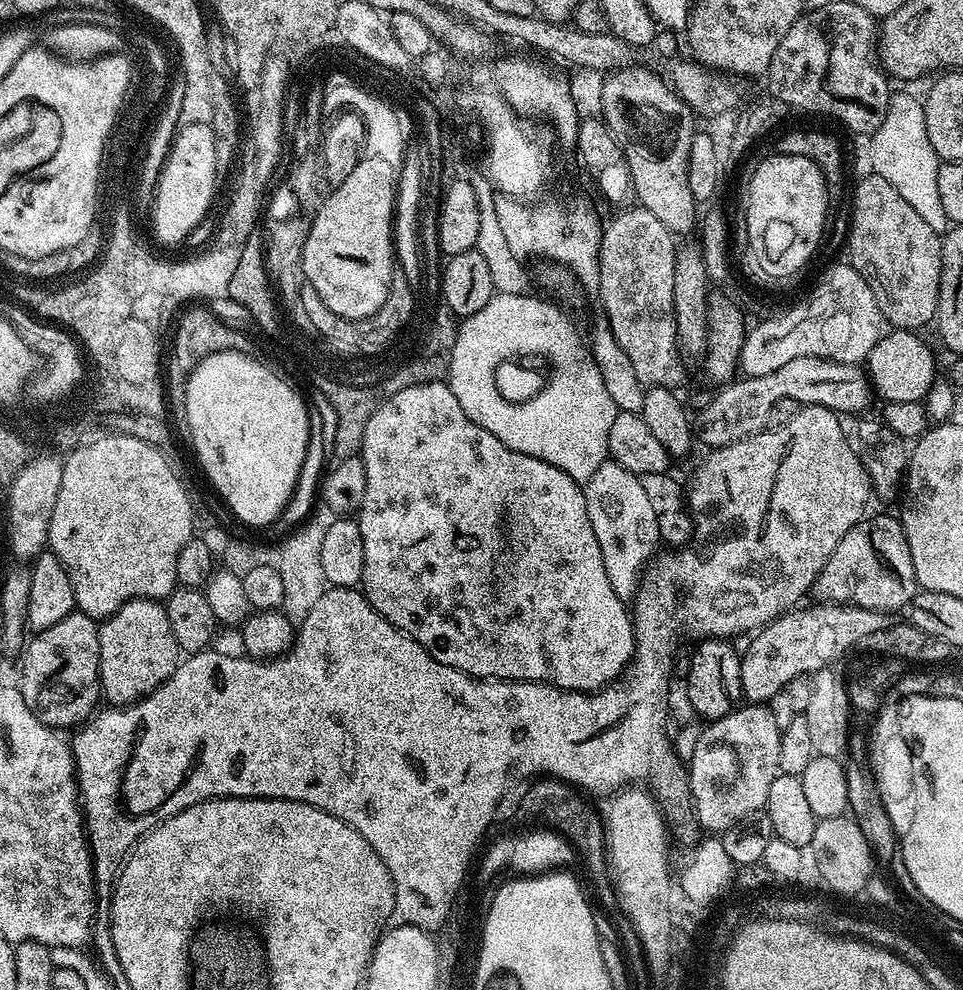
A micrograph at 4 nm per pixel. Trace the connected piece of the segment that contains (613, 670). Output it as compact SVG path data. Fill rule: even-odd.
M431 383L410 386L400 392L393 392L388 396L389 400L380 402L373 410L372 417L366 422L364 437L362 438L358 456L364 461L365 466L365 498L358 509L358 523L362 534L362 550L364 551L364 579L362 591L364 597L370 602L370 606L378 614L382 614L395 628L412 637L425 648L428 653L438 662L442 662L451 668L457 668L468 676L475 676L481 680L493 682L543 682L551 684L553 688L563 688L570 692L598 692L601 688L607 688L609 684L619 681L625 675L626 669L631 665L633 656L636 655L636 634L632 627L632 617L625 601L616 596L614 589L603 565L602 551L599 550L598 540L595 538L594 528L591 526L590 517L587 513L585 489L577 481L569 478L561 468L550 466L533 456L527 456L521 452L510 450L490 430L478 426L468 417L466 410L458 406L458 398L454 398L452 389L447 383Z

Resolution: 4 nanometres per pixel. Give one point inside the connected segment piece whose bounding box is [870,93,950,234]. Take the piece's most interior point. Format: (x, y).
(901, 153)

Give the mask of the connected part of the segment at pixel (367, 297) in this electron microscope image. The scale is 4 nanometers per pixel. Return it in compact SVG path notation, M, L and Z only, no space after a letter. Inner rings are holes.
M365 155L354 165L350 174L335 185L332 193L323 197L323 203L312 217L311 228L303 237L302 271L305 281L313 284L318 298L342 319L366 319L378 311L387 300L394 267L394 249L388 237L388 205L396 199L398 172L385 159Z

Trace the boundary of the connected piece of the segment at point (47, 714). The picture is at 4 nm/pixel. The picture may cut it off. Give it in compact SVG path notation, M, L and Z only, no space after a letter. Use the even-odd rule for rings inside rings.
M79 610L72 611L62 622L54 622L54 626L35 633L27 641L23 656L24 665L18 668L18 689L28 709L42 723L53 730L71 729L97 711L102 700L100 629L92 617Z

